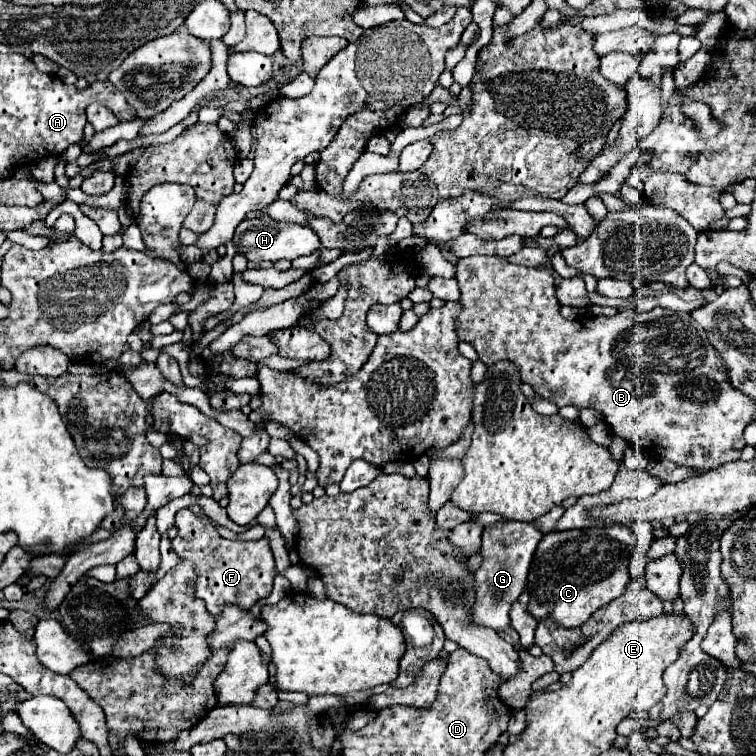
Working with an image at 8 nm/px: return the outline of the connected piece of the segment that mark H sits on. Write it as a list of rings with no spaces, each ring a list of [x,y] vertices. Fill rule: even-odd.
[[[253,218],[253,220],[243,220],[233,236],[233,244],[237,252],[245,254],[249,262],[277,262],[281,258],[285,260],[295,260],[299,256],[311,254],[313,250],[321,248],[319,236],[315,230],[305,224],[293,224],[293,222],[277,222],[273,218]]]

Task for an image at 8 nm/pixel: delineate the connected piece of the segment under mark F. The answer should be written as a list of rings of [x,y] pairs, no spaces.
[[[187,508],[177,512],[175,524],[179,528],[179,534],[171,542],[173,550],[177,556],[193,562],[197,574],[195,596],[207,604],[207,610],[213,616],[219,616],[225,604],[237,604],[243,610],[249,610],[257,600],[271,594],[277,570],[267,538],[261,538],[257,542],[225,540],[219,536],[211,520],[201,520]]]

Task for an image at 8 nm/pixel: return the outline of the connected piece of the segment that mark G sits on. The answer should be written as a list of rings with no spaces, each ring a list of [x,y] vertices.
[[[507,522],[507,524],[493,524],[483,528],[483,564],[475,572],[475,588],[477,598],[475,606],[471,610],[471,620],[475,624],[493,628],[495,632],[505,630],[509,626],[509,608],[519,598],[527,584],[527,572],[531,566],[533,552],[543,538],[539,530],[535,530],[533,524],[527,522]]]

